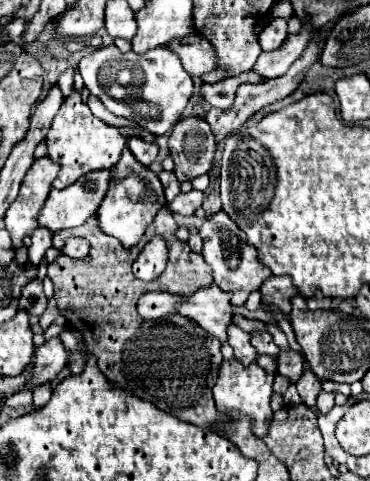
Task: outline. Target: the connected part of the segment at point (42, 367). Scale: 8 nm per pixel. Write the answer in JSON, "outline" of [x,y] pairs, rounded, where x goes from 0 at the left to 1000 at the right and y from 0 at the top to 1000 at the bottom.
{"outline":[[[146,701],[124,709],[114,721],[97,726],[97,751],[86,759],[86,780],[65,805],[86,813],[103,800],[146,792],[146,784],[173,767],[178,751],[184,751],[184,734],[173,717],[162,713],[162,705]]]}

